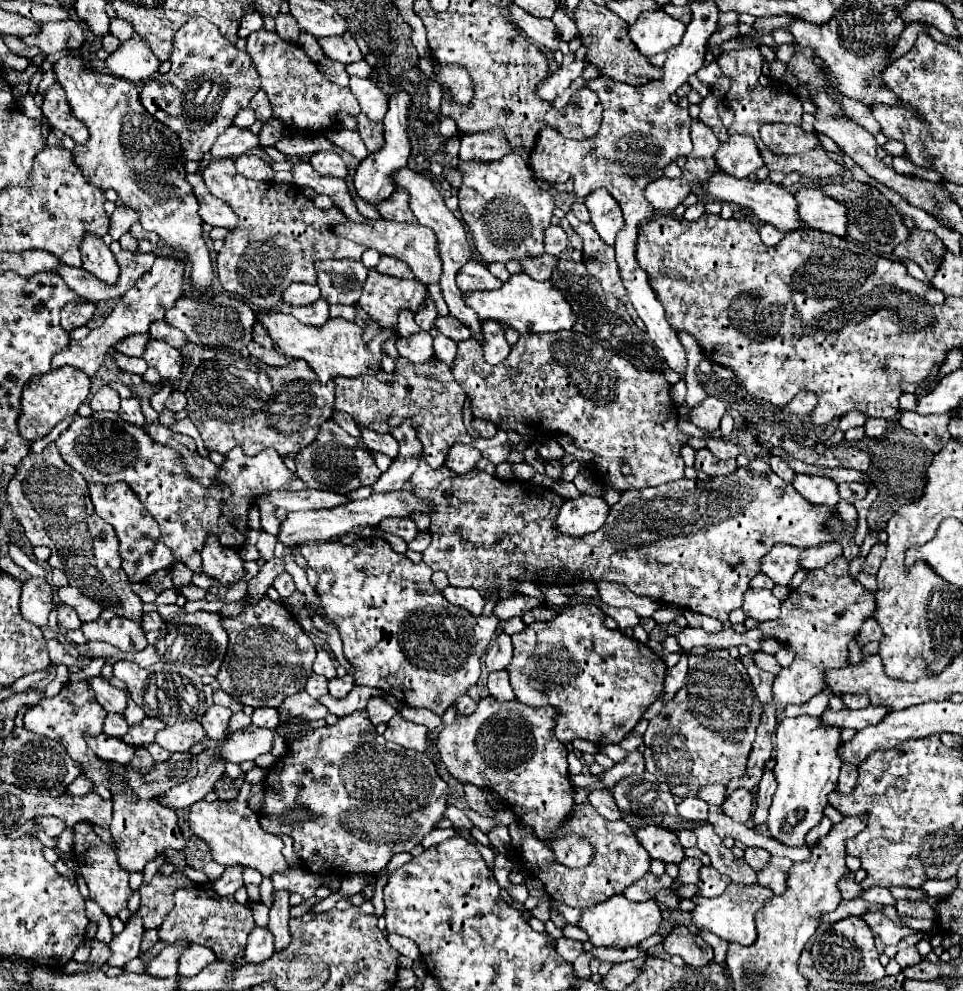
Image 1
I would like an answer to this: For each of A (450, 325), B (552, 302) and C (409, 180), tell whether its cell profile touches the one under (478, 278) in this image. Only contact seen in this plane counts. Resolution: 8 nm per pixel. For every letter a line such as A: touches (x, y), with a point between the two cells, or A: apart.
A: apart
B: touches (484, 289)
C: touches (455, 277)

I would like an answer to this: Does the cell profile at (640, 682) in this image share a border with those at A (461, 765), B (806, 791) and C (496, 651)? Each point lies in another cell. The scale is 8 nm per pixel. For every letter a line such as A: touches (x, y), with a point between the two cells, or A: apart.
A: touches (555, 720)
B: apart
C: touches (512, 652)

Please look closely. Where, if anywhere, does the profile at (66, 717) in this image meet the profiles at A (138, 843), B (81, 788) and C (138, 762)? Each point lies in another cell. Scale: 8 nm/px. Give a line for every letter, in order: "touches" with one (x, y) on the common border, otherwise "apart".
A: touches (109, 773)
B: touches (89, 778)
C: apart

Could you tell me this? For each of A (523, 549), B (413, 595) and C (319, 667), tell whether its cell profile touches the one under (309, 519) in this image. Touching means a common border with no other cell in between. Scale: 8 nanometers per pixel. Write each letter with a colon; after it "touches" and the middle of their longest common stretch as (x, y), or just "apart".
A: touches (422, 499)
B: touches (318, 541)
C: apart

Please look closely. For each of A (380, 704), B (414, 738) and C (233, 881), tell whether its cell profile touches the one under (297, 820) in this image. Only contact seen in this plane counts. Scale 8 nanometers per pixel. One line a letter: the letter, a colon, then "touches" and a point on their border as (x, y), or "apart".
A: touches (369, 718)
B: touches (400, 745)
C: apart

